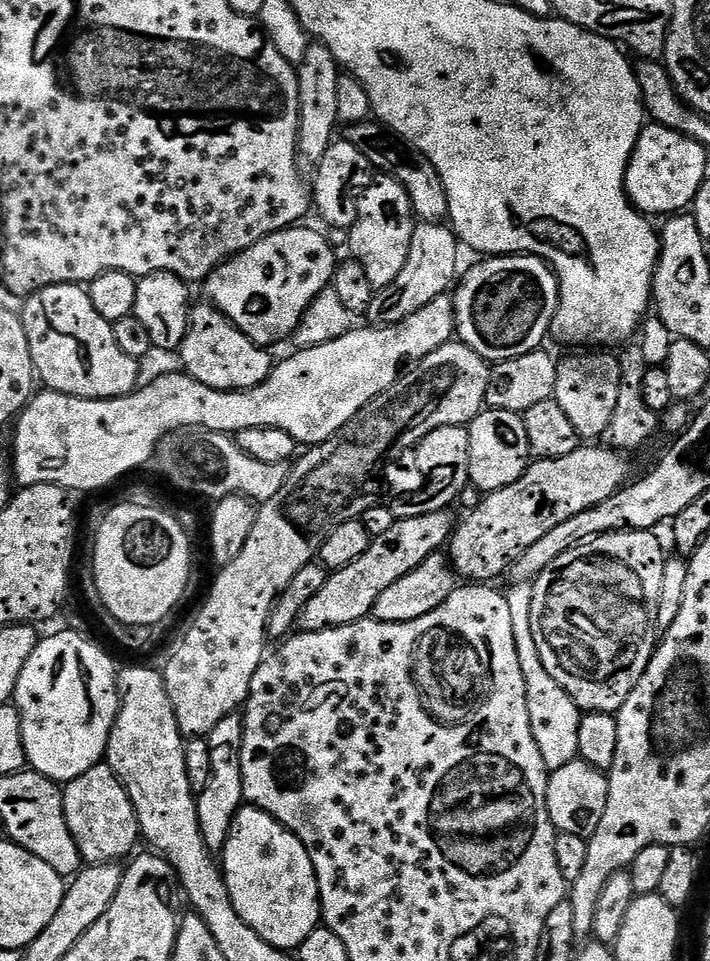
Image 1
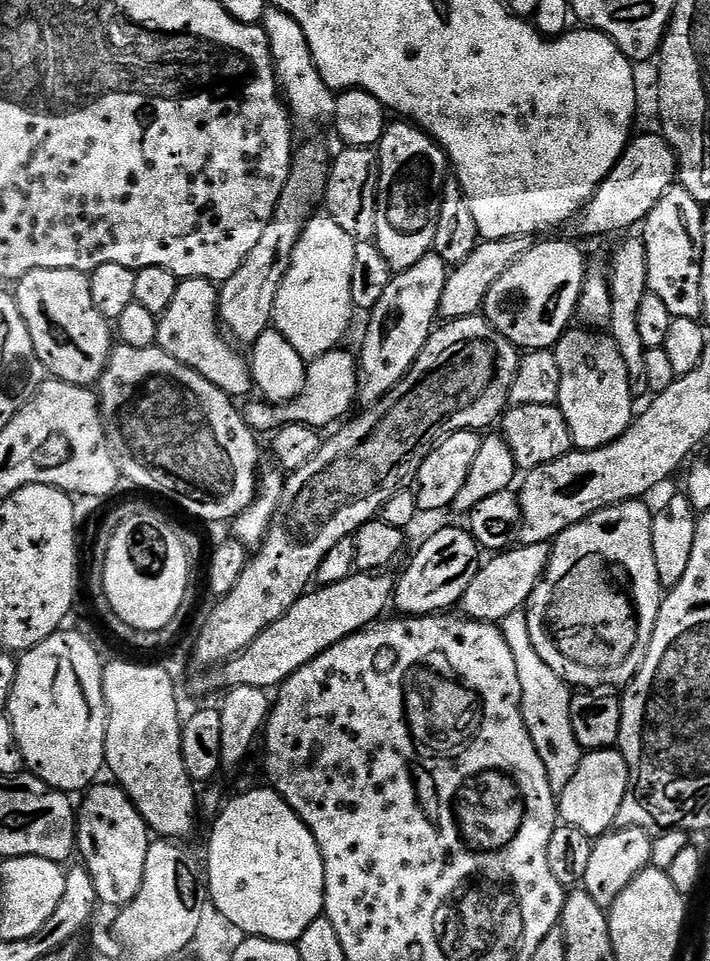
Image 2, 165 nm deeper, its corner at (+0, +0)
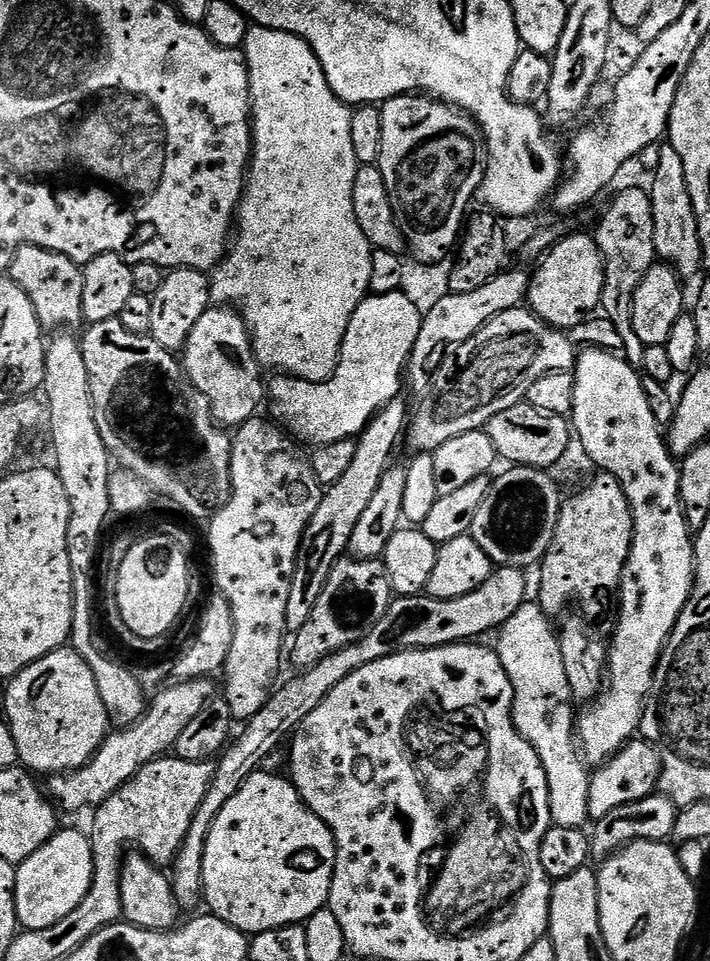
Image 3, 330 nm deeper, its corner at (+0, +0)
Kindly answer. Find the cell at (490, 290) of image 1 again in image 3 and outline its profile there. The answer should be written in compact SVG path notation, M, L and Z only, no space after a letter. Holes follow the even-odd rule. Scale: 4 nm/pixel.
M591 235L567 236L557 240L555 246L544 253L538 264L540 269L531 275L526 301L527 307L536 313L539 320L546 321L551 328L561 330L571 330L589 319L595 313L592 311L600 308L604 289L604 259L595 239Z

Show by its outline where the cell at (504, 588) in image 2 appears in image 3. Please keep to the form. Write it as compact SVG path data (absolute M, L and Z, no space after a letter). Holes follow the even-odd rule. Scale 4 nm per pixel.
M497 567L492 576L486 578L486 582L482 582L482 586L478 586L478 590L470 590L470 594L462 594L458 598L434 598L427 594L396 596L386 610L386 614L382 614L382 618L372 627L370 634L366 634L366 638L362 638L358 642L354 642L350 646L322 658L322 662L318 662L313 668L303 669L299 674L296 674L300 676L294 677L289 684L281 683L273 691L272 696L266 702L266 706L262 706L262 710L258 710L258 714L251 716L243 725L244 733L240 737L237 735L227 745L219 759L215 761L216 773L210 782L210 790L206 790L206 798L202 798L202 806L198 806L198 814L190 822L190 830L186 834L180 852L170 868L172 895L176 897L177 905L185 906L184 904L196 903L199 905L201 903L204 891L206 838L210 834L210 826L214 826L214 818L218 818L218 814L222 814L222 806L226 806L226 802L230 802L230 798L234 798L234 794L238 794L238 790L244 785L246 778L250 778L256 772L261 771L263 764L260 763L283 740L285 743L289 739L290 734L295 732L296 727L304 721L306 714L310 714L310 710L314 710L314 706L318 706L318 702L322 702L322 698L326 698L326 694L330 694L330 690L334 690L334 686L338 686L338 682L342 682L342 678L350 678L350 674L354 674L354 670L362 670L362 666L370 666L370 662L378 662L378 658L386 658L395 652L409 652L419 648L441 648L447 644L462 644L475 641L477 638L484 638L480 636L486 635L487 632L495 633L513 616L514 610L518 610L529 599L528 580L524 576L527 575L519 568Z

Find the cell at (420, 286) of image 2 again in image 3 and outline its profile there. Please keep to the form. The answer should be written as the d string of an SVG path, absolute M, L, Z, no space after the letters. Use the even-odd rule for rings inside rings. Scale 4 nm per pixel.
M404 398L394 399L385 405L358 436L354 462L346 466L346 474L342 474L338 482L327 485L326 491L321 495L318 510L314 510L314 518L310 518L310 526L306 526L302 542L298 546L294 578L290 582L290 599L286 601L286 622L289 629L306 626L306 618L310 618L314 602L318 602L318 597L330 578L330 570L348 552L350 534L354 534L358 518L362 518L366 506L370 506L370 498L374 498L378 482L382 482L385 472L393 463L392 451L399 440L401 443L409 420L410 407Z

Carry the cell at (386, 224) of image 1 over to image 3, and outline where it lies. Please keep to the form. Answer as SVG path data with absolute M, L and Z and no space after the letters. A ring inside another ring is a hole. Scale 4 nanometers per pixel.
M423 94L395 96L385 100L380 113L382 150L378 167L407 251L412 251L411 259L418 263L440 263L453 255L469 215L468 203L477 199L480 184L484 181L484 134L471 116L450 104L443 104L441 100L433 100L431 96Z

